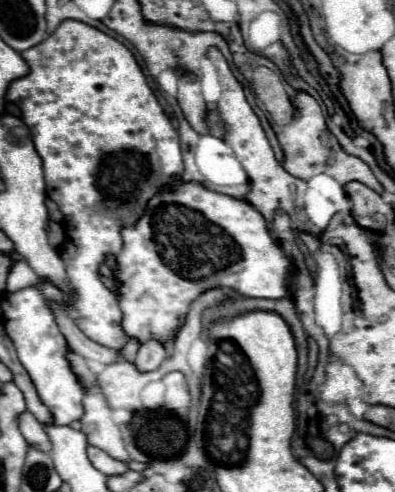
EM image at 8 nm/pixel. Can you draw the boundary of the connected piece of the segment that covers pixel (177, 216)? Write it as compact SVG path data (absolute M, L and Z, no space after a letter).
M183 178L173 180L171 188L159 190L147 202L135 226L121 230L123 250L115 254L117 268L113 268L113 276L119 282L115 296L123 312L121 328L139 344L149 340L165 344L167 338L175 336L185 324L191 302L211 288L231 288L247 298L285 298L291 294L293 262L271 238L265 218L249 202L213 192L199 182L185 182Z

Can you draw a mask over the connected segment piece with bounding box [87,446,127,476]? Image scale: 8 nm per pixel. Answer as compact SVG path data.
M89 446L87 454L89 454L91 464L93 464L97 470L101 470L103 474L107 474L107 476L115 476L115 474L127 472L127 464L113 460L109 454L105 454L103 450L99 450L99 448L95 448L95 446Z

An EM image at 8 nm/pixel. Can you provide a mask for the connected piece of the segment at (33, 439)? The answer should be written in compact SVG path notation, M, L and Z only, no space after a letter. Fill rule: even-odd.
M29 412L21 414L19 418L19 428L21 428L21 434L25 436L25 440L29 442L29 446L41 450L41 452L49 452L51 450L51 442L49 442L49 436L45 434L41 422L37 422L35 416L31 416Z

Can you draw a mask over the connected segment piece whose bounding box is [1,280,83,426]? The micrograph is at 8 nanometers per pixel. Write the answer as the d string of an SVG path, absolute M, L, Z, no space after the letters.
M41 280L41 284L37 288L23 288L19 292L5 294L1 300L1 308L3 308L1 322L3 322L9 338L13 340L19 362L31 376L31 382L35 384L41 402L45 402L45 406L49 408L53 422L57 426L67 426L83 416L83 406L81 406L83 388L79 386L75 374L71 372L71 368L65 360L67 344L65 344L63 334L59 332L45 300L57 300L57 302L63 300L63 294L45 280Z

